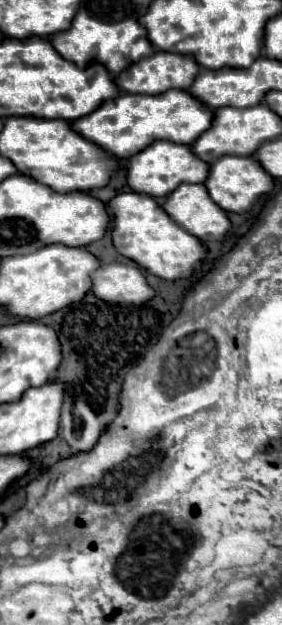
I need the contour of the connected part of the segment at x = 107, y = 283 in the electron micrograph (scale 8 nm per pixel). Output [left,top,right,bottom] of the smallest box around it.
[91,263,155,305]

